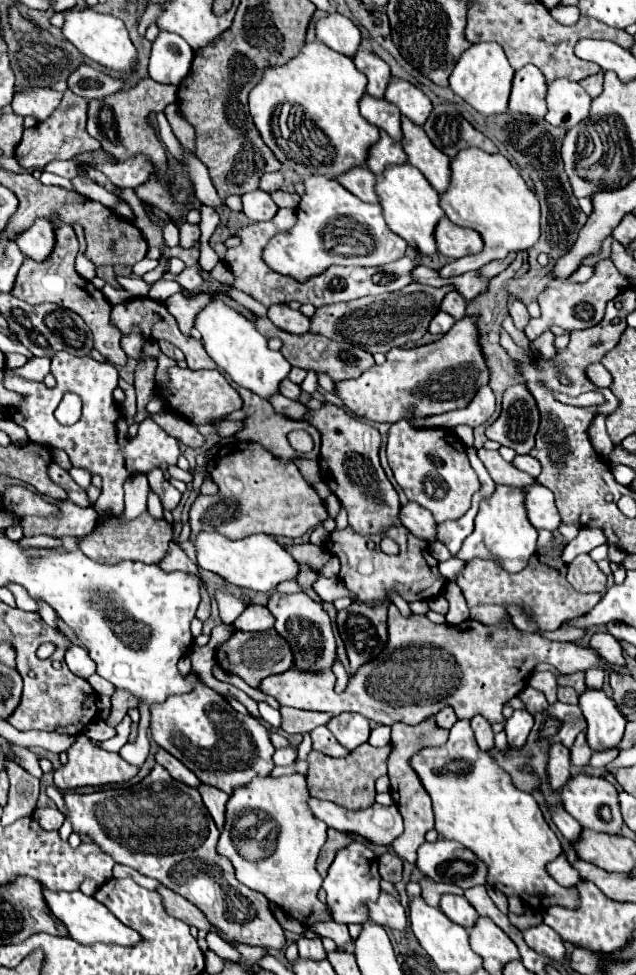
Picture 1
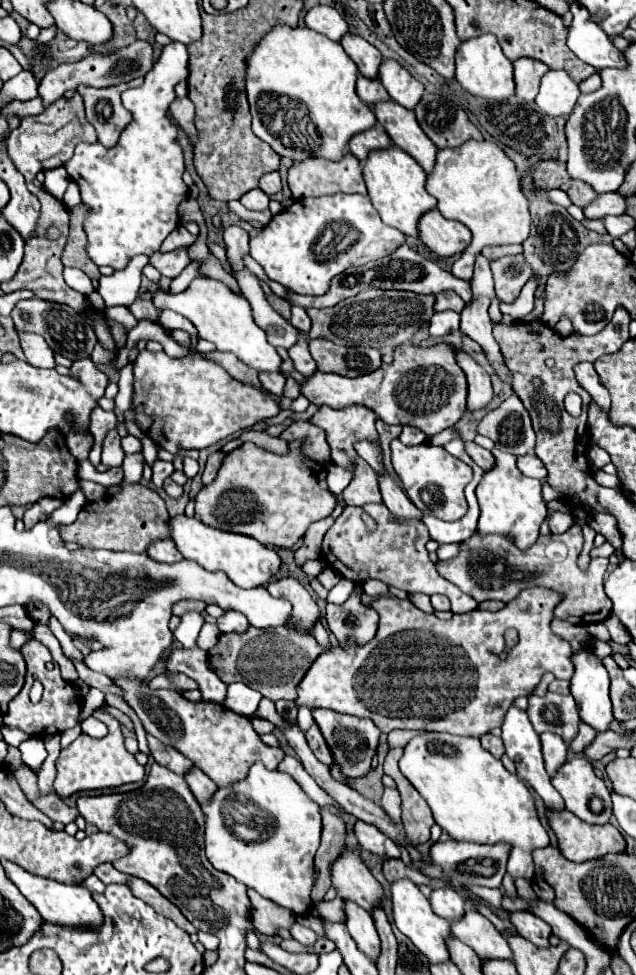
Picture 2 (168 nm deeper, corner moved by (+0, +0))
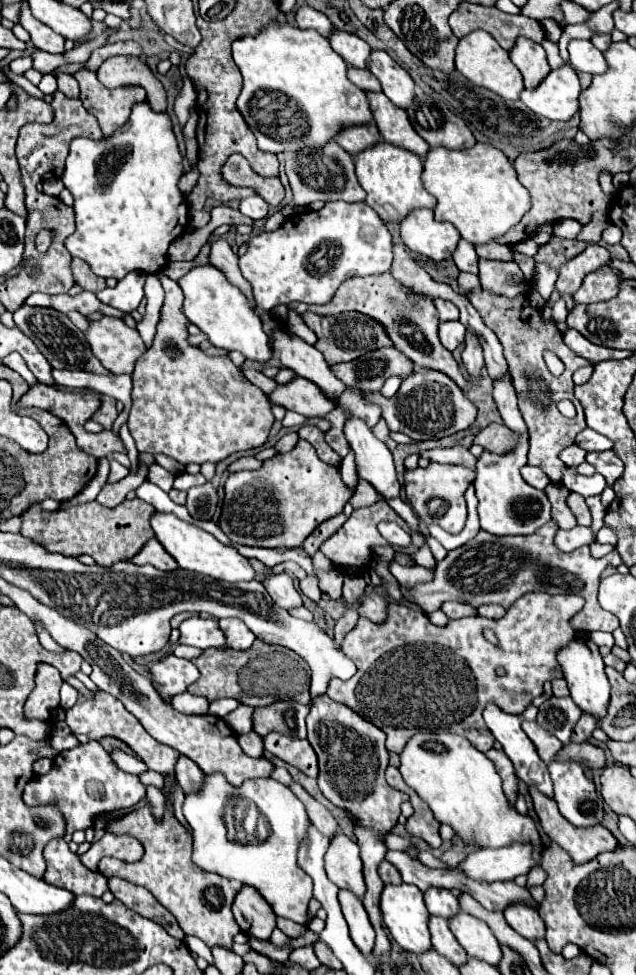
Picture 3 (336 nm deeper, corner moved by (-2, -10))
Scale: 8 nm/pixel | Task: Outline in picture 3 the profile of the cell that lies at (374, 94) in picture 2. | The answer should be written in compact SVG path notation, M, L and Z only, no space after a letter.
M349 67L347 75L349 75L349 81L351 81L353 85L357 85L359 89L363 89L365 93L369 93L369 91L373 91L373 93L381 93L381 83L377 83L377 77L373 77L371 71Z

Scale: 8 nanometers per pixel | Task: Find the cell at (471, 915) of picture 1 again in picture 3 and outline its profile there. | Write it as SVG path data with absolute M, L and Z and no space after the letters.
M431 887L429 891L425 891L425 905L431 915L443 919L453 919L459 913L457 897L449 889Z

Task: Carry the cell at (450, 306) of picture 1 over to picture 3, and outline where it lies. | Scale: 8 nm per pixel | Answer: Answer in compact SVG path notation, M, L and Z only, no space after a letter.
M437 299L437 301L433 301L433 303L435 303L437 311L439 311L439 319L441 319L441 321L459 319L459 311L457 311L457 307L455 307L451 301L441 301L441 299Z

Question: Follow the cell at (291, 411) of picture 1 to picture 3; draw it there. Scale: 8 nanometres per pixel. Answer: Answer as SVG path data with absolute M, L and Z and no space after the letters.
M163 271L155 273L165 289L165 303L161 307L161 319L157 325L157 335L153 345L137 359L135 371L133 371L133 407L129 413L129 431L131 437L137 443L137 449L143 453L151 455L167 455L181 465L189 463L219 463L231 453L245 451L245 449L255 449L261 447L269 431L273 427L273 413L271 413L271 403L267 395L257 389L253 383L249 383L243 375L243 371L227 357L207 357L199 347L191 347L187 339L187 319L181 313L181 303L183 303L183 291L177 285L177 281L169 279Z

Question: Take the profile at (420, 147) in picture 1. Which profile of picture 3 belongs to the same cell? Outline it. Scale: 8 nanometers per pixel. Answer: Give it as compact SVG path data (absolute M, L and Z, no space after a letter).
M367 93L367 99L383 141L403 147L419 157L427 155L429 145L421 139L421 135L417 135L413 127L409 127L411 123L409 123L407 111L393 107L393 103L389 103L389 99L385 99L383 93L377 93L377 95Z

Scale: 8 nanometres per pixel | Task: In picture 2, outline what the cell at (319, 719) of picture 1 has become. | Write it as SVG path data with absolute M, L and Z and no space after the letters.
M265 697L261 699L259 709L257 709L251 717L259 717L259 719L265 719L265 721L271 721L275 727L283 727L283 725L285 725L283 717L279 717L279 713L277 713L277 709L275 709L275 703L269 701L269 699L265 699Z

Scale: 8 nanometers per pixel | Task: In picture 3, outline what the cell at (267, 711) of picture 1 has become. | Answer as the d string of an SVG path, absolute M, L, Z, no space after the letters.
M217 699L217 701L209 703L209 713L217 715L217 717L225 717L231 711L235 711L237 707L239 707L237 699Z

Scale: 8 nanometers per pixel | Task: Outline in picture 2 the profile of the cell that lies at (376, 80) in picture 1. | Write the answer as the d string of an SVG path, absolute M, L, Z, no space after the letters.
M347 33L339 43L345 49L345 53L355 61L357 69L365 77L377 77L377 69L379 69L379 63L381 63L383 57L369 41L365 41L359 35Z

